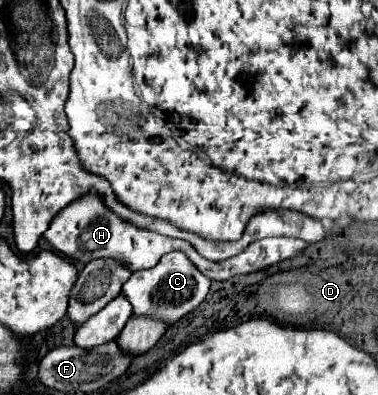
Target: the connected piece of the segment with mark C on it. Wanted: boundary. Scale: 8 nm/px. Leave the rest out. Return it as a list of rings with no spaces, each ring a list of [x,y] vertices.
[[[171,252],[163,256],[163,260],[159,260],[155,268],[133,272],[131,278],[123,284],[121,294],[131,302],[133,316],[147,316],[165,324],[173,324],[205,300],[209,286],[211,286],[211,280],[207,280],[191,264],[191,260],[183,256],[183,252]]]

